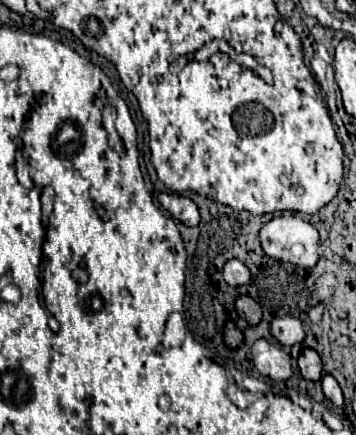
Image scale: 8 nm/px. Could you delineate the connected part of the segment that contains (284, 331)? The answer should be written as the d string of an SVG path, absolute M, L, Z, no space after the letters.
M279 317L279 319L273 319L271 321L271 333L285 347L299 345L303 341L303 337L305 337L303 323L299 319L295 319L295 317Z

